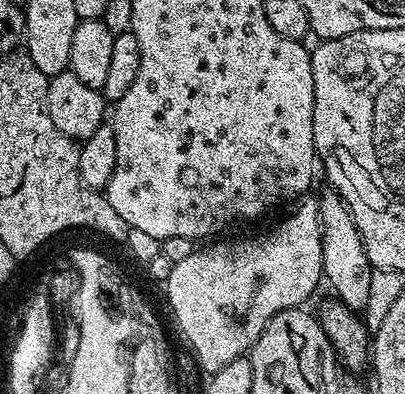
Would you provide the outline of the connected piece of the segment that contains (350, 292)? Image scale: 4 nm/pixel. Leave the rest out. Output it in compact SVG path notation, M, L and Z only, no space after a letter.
M326 189L318 199L318 224L322 227L322 273L325 282L335 291L337 302L362 313L368 305L374 268L368 261L364 241L356 229L356 221L346 202L333 189Z

